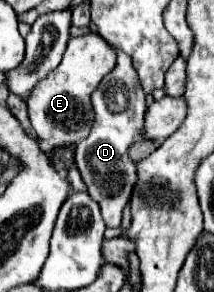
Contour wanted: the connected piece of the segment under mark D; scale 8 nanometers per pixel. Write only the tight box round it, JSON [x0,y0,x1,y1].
[74,51,146,227]

